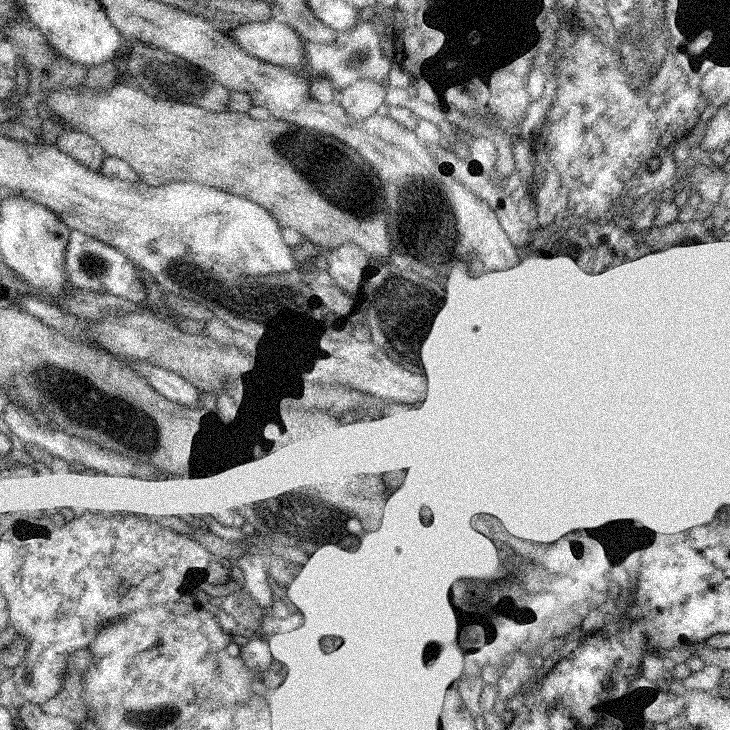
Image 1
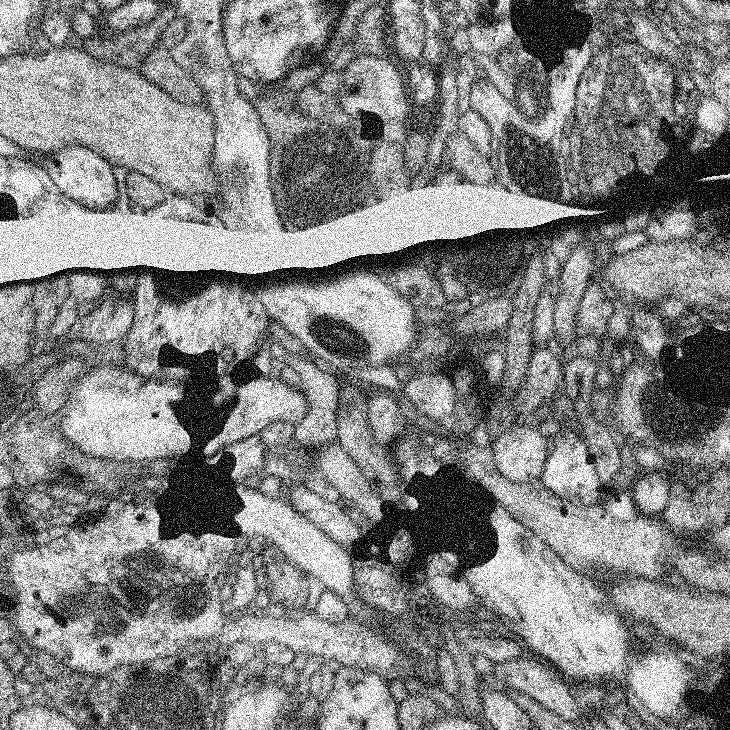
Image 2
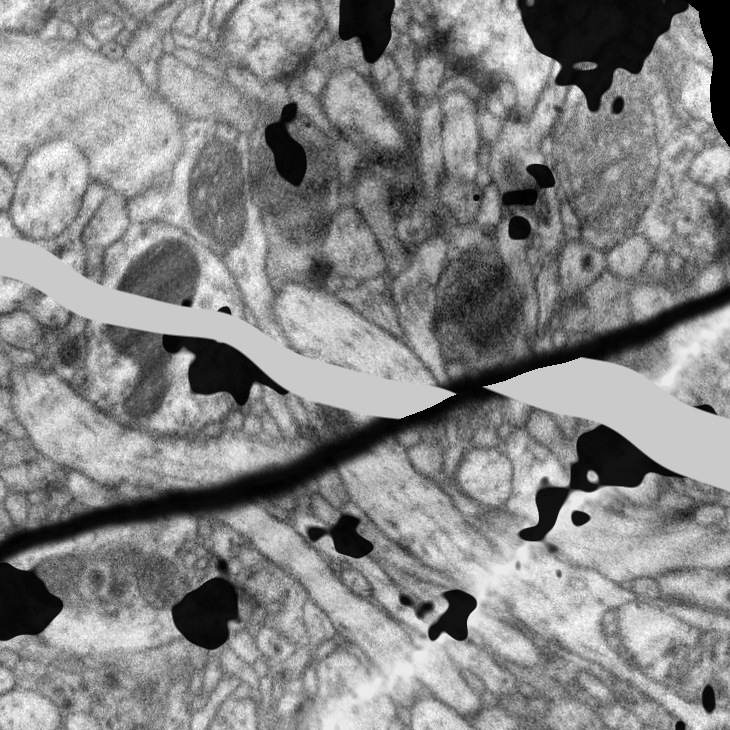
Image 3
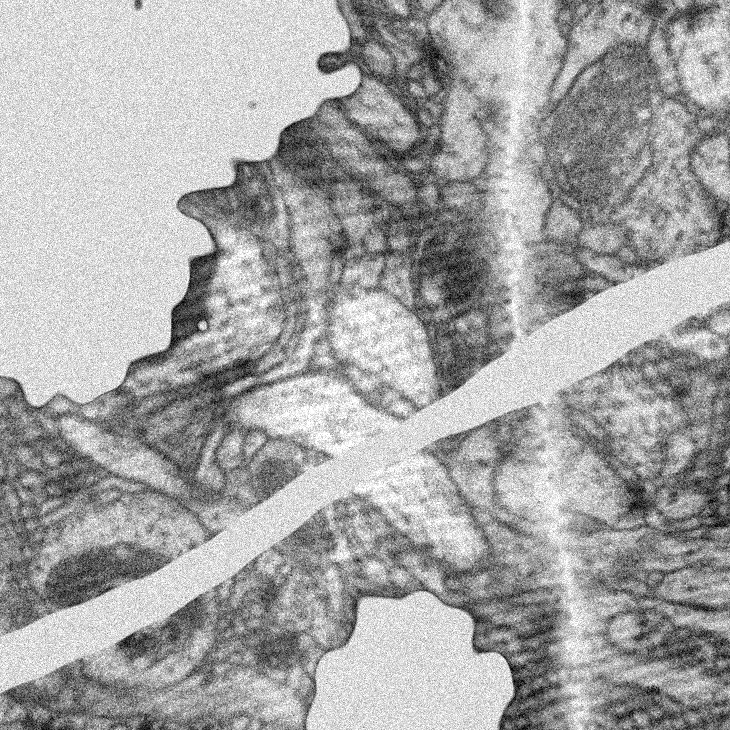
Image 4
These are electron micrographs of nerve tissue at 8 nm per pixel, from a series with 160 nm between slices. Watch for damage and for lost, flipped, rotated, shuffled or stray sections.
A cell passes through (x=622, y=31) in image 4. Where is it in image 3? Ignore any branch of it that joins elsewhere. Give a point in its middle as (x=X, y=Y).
(x=516, y=161)

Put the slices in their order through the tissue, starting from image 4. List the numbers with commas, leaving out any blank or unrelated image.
4, 3, 2, 1

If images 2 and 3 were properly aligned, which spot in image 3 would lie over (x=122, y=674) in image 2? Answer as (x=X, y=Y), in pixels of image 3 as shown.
(x=97, y=660)

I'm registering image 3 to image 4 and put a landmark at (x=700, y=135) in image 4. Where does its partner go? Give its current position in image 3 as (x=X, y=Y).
(x=699, y=152)

